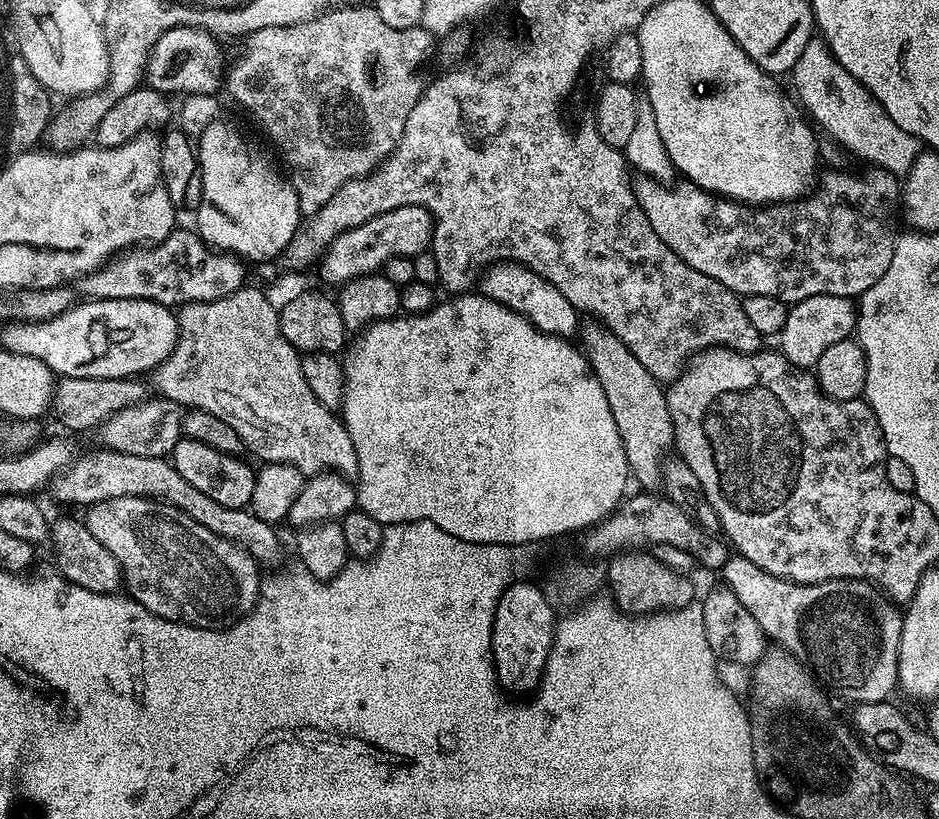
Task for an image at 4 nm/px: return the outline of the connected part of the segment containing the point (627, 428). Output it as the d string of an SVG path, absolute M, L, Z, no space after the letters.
M599 322L588 323L592 324L579 329L578 340L592 373L602 382L606 402L610 402L610 414L614 414L614 426L618 426L631 479L635 483L637 480L641 489L655 489L655 484L657 487L661 483L660 469L666 463L667 452L674 448L674 426L670 422L665 389L609 328Z

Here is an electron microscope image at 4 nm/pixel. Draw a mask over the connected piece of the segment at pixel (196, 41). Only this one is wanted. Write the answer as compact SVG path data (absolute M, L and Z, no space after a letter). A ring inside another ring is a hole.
M178 26L166 30L158 42L154 42L154 50L144 67L144 80L153 92L182 92L187 95L210 95L221 91L226 80L226 60L220 49L221 41L205 28Z

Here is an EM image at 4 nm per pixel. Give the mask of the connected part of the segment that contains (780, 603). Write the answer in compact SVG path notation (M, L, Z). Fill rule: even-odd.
M739 554L729 555L727 562L724 563L722 569L723 587L726 587L734 594L734 598L738 598L738 602L742 602L742 606L746 606L746 610L750 610L750 614L754 614L754 618L758 622L758 626L764 631L765 637L769 641L772 640L773 645L779 646L783 651L787 652L797 664L803 666L807 671L811 672L813 677L829 693L837 692L844 700L852 700L853 705L858 704L877 704L879 700L888 700L891 692L894 693L898 688L896 675L898 674L898 646L900 645L900 635L902 634L902 622L904 617L899 607L893 606L887 599L871 600L873 585L863 580L827 580L826 582L818 582L817 584L795 584L792 580L782 580L777 576L772 576L769 572L763 572L758 566L754 566L754 562L750 562L746 557Z

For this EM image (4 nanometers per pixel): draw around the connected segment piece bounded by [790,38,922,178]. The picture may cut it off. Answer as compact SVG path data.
M813 38L806 50L802 50L798 62L792 68L790 79L796 83L795 95L803 111L817 125L820 123L846 151L865 160L865 165L885 168L897 178L910 170L914 158L922 150L920 141L906 134L906 130L902 130L902 126L898 126L898 122L886 114L870 90L866 90L866 86L862 86L862 82L858 82L858 78L854 78L854 74L847 72L832 56L832 51L823 39Z

